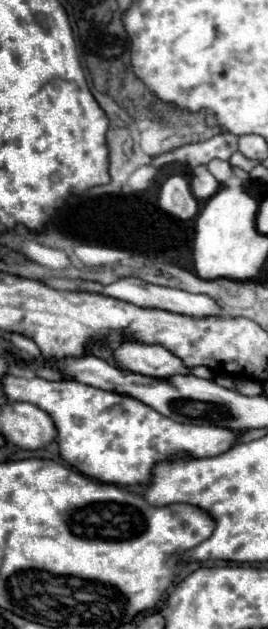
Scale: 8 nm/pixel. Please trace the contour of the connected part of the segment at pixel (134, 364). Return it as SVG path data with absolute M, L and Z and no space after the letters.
M123 340L113 348L113 358L121 368L137 374L153 376L153 378L187 374L187 368L183 366L183 362L159 344Z

